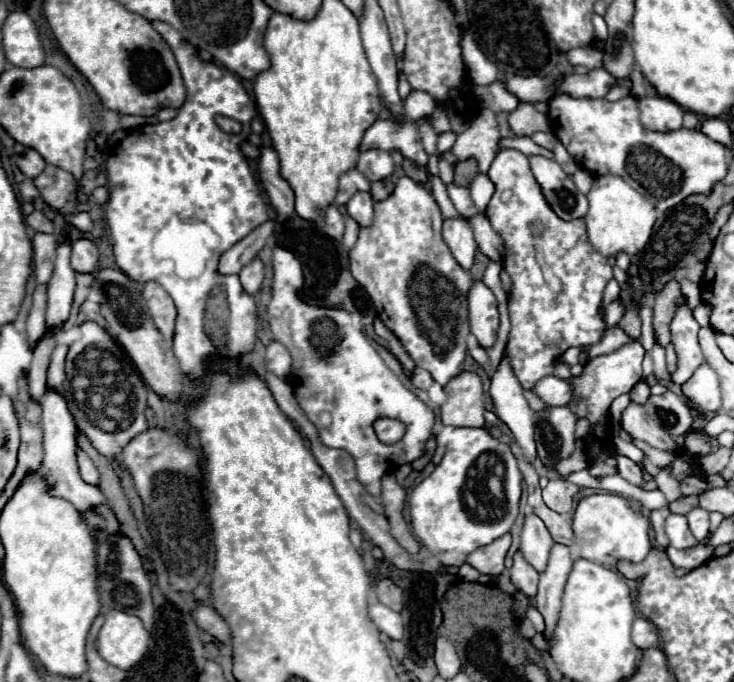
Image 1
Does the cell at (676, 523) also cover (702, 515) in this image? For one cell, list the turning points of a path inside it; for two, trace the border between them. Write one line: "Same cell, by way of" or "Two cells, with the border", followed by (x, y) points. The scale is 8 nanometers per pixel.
Two cells, with the border (686, 515), (690, 530), (692, 531), (694, 538), (696, 538), (698, 542)

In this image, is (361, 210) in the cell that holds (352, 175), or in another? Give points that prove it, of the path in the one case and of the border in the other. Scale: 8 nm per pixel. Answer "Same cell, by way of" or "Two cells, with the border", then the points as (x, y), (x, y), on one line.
Two cells, with the border (346, 205), (350, 201), (350, 198), (352, 198), (352, 196), (356, 192), (370, 191)

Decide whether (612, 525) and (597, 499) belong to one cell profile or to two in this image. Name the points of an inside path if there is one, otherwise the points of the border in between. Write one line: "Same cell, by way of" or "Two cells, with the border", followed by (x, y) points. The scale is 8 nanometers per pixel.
Same cell, by way of (614, 524)

